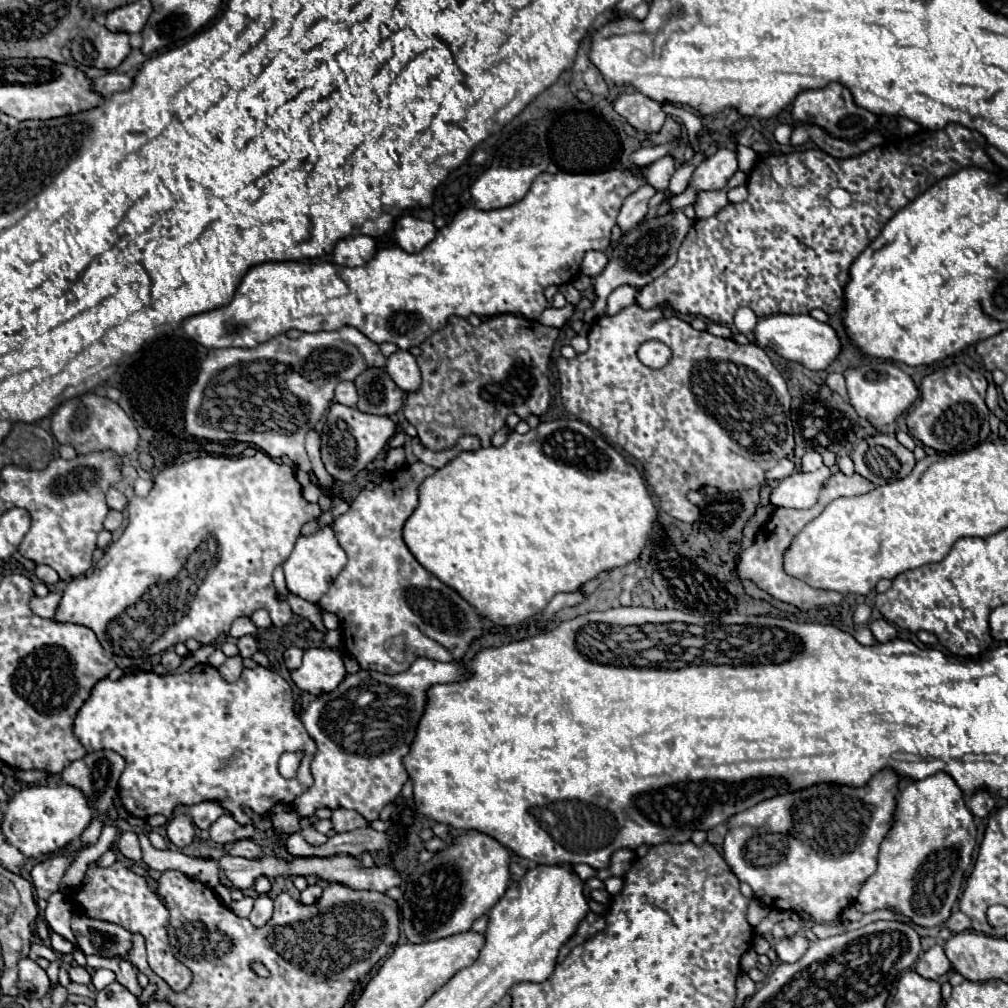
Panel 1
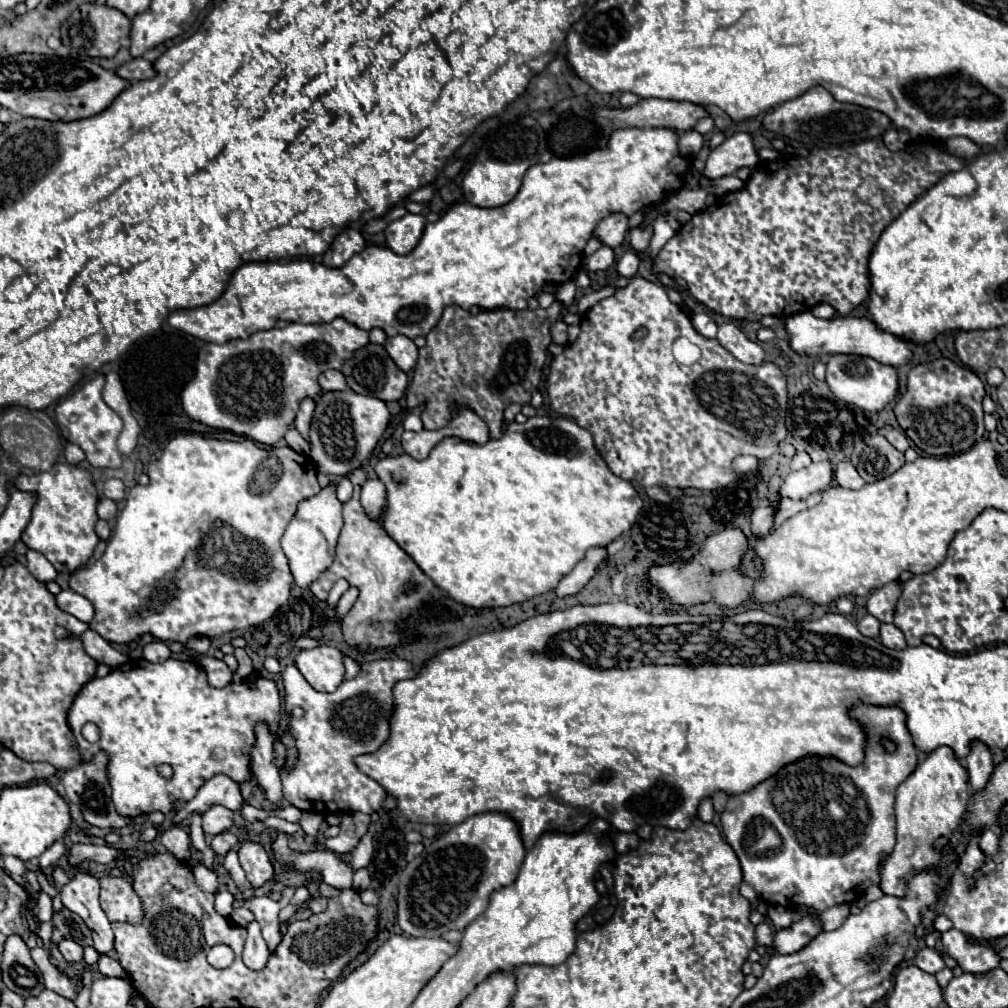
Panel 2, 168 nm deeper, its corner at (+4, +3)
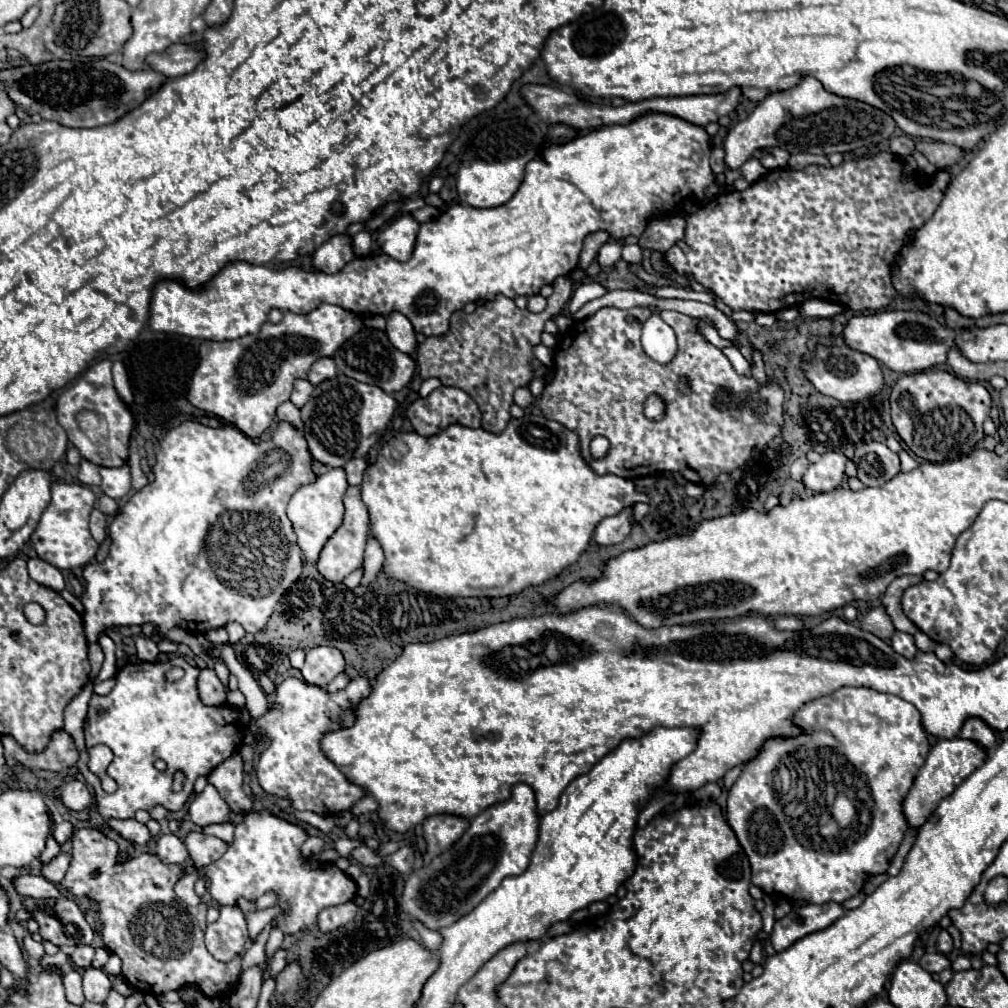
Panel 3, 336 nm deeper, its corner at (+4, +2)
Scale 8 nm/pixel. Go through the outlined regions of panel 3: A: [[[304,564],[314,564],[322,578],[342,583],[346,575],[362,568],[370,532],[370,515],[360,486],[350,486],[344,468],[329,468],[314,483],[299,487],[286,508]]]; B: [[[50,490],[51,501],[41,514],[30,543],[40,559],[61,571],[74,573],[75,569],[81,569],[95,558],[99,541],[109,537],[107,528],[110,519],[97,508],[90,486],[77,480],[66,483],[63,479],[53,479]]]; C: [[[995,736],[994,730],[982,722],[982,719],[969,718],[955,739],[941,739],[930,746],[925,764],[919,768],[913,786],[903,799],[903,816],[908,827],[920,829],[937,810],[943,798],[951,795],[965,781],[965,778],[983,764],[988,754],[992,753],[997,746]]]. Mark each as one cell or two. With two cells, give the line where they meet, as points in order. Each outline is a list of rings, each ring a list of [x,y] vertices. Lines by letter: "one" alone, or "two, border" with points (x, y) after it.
A: two, border (349, 485), (342, 497), (342, 520), (322, 547), (315, 564)
B: two, border (96, 506), (89, 513), (88, 529), (98, 541)
C: two, border (957, 736), (973, 740), (987, 754)

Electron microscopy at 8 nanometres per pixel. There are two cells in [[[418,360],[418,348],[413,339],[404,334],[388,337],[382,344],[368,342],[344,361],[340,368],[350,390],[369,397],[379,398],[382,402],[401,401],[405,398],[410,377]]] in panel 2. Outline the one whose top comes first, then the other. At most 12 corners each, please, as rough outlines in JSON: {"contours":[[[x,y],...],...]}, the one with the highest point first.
{"contours":[[[404,334],[384,346],[397,367],[411,374],[418,348]],[[368,342],[340,368],[350,390],[405,398],[411,374]]]}

